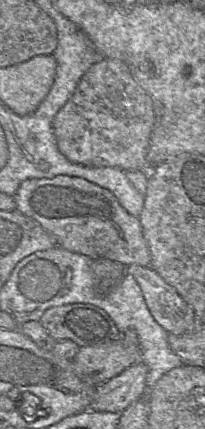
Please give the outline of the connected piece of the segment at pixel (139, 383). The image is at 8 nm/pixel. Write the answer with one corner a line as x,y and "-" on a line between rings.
136,363
96,387
89,407
98,412
122,412
134,401
142,398
146,387
148,368

